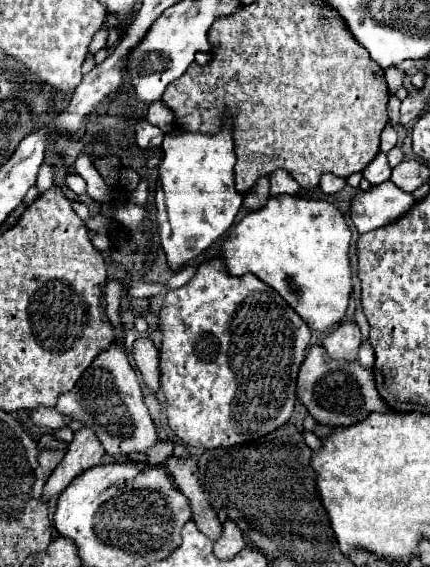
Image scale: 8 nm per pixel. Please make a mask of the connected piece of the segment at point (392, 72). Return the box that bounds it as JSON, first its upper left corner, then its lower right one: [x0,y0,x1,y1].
[385,67,405,91]

